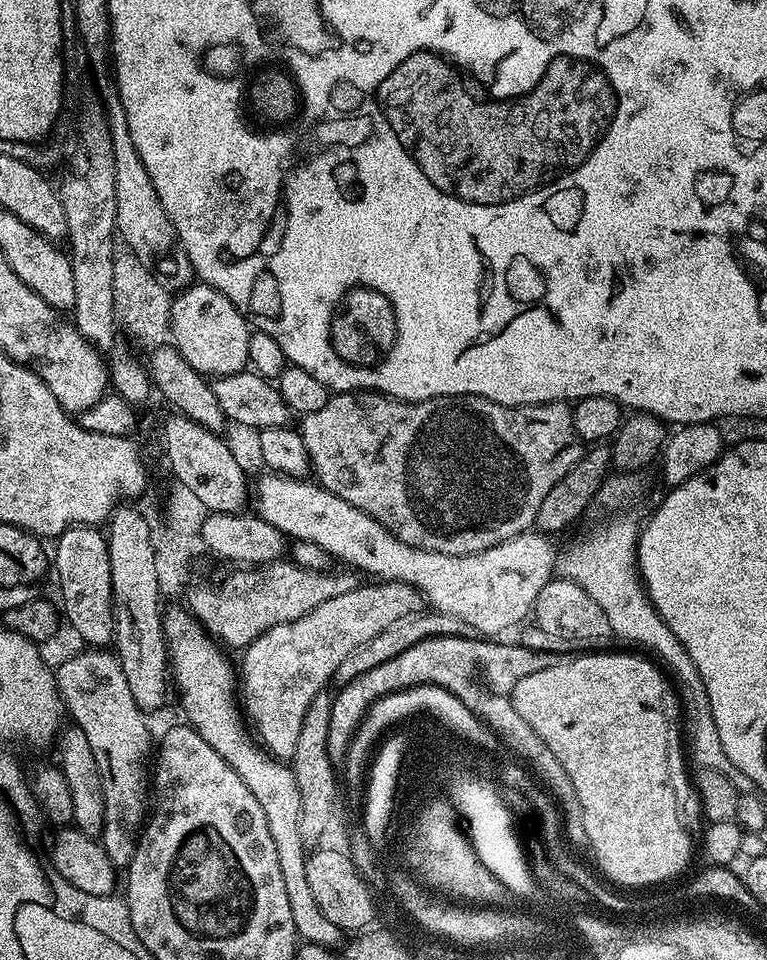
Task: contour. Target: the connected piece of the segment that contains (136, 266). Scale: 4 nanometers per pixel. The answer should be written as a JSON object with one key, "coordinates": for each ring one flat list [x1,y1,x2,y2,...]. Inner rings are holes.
{"coordinates":[[124,250,119,253,114,262,114,290,115,315,119,323,128,327,129,332,148,350,163,348,171,341,172,327,170,326,170,310,173,297,169,289,165,288,144,263,135,254]]}

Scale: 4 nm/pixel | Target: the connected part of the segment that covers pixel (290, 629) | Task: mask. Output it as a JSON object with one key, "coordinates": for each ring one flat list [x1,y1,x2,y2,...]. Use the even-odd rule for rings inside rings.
{"coordinates":[[400,580,368,583,372,584,361,583,346,594,322,602,294,622,282,622,266,630,243,649,240,664,238,660,242,712,259,743,277,760,291,761,294,750,298,750,298,734,310,702,325,691,328,680,330,684,351,651,386,630,390,622,421,611,422,594,411,585]]}

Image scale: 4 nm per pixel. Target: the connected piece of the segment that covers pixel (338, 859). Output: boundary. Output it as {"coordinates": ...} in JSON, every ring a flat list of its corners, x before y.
{"coordinates":[[336,846,315,849,306,859,306,882,310,882,310,890,314,890,314,898,318,898,322,914,326,914,326,918,345,933,356,934,371,925,368,923,376,916,378,900,368,881,360,875,351,855,348,857,346,853,339,852]]}

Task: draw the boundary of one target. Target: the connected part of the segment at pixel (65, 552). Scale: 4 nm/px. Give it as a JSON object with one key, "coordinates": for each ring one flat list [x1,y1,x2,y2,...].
{"coordinates":[[73,524,71,528,66,529,61,536,55,537,54,544,56,544,56,556,54,552,54,572,56,568,56,576,60,579,60,596,64,599,62,603,62,616,68,624,85,640,85,645,88,646,108,646,113,643,114,637,112,631,116,623,114,622,114,614,112,613,112,583,110,582,110,554,108,553,108,541,105,533,99,527,89,526,87,524]]}

